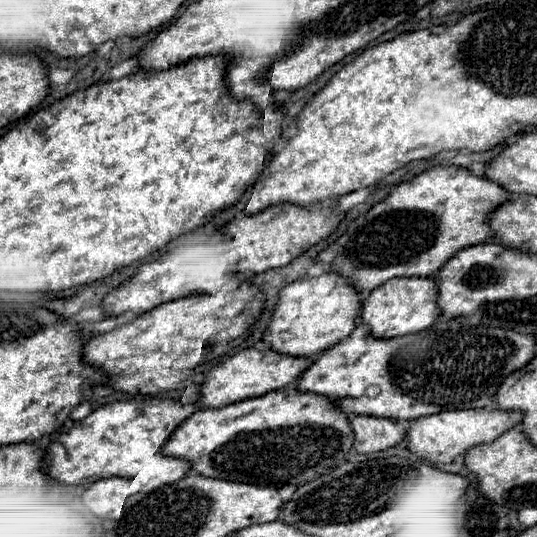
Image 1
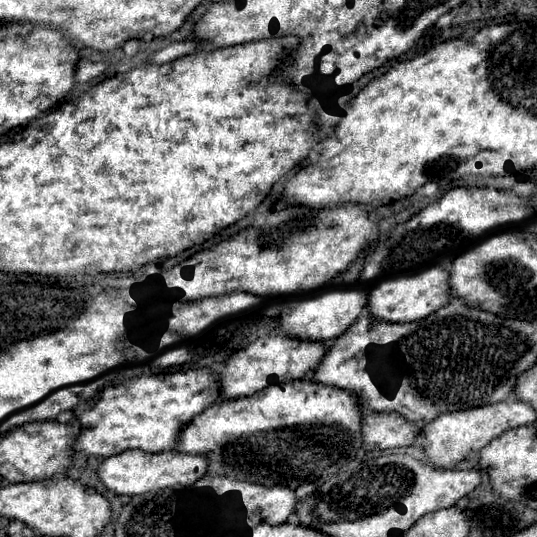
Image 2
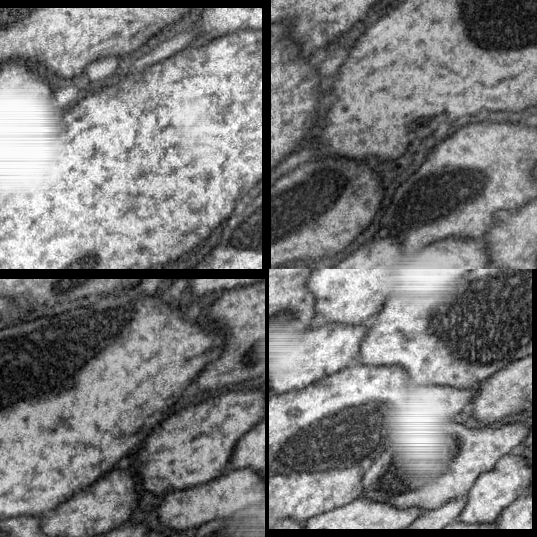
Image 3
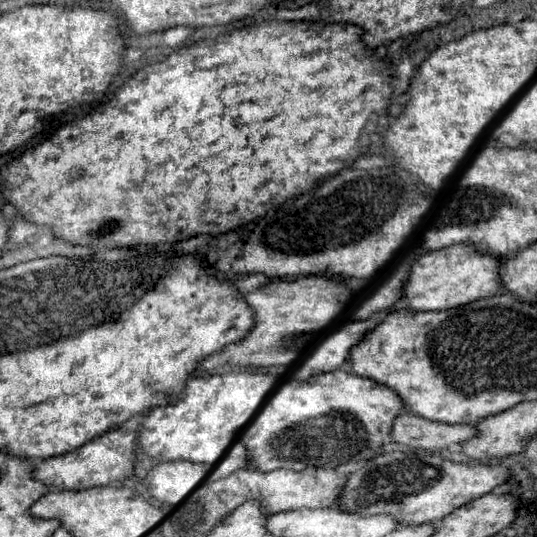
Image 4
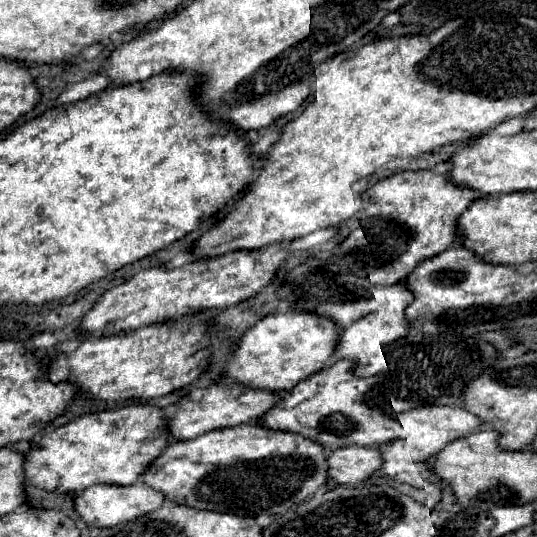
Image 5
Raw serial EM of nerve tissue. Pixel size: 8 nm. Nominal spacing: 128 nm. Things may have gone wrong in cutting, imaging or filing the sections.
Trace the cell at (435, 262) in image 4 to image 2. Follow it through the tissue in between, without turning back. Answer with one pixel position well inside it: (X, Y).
(416, 291)

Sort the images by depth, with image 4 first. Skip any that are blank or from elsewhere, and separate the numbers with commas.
4, 3, 2, 1, 5

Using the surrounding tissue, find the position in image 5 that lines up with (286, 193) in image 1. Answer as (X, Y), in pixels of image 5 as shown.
(285, 217)

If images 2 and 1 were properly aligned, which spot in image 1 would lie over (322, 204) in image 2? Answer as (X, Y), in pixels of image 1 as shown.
(321, 182)

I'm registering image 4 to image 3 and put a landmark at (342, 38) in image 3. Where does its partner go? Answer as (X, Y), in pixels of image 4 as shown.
(389, 61)

